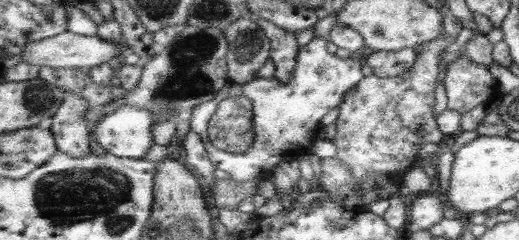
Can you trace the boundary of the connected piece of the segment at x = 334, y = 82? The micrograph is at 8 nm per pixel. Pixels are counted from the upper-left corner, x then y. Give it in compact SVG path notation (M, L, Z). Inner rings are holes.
M315 37L309 41L305 46L299 48L299 54L297 55L297 66L294 70L294 75L290 81L286 84L282 84L279 79L275 77L264 78L257 77L250 83L236 84L230 83L218 95L216 98L206 101L194 108L190 112L190 129L194 130L198 135L201 135L206 149L208 150L210 159L215 163L216 169L225 171L229 174L229 179L236 181L236 183L244 183L245 181L252 181L257 176L257 179L267 178L268 175L274 171L277 165L280 165L282 161L298 160L305 155L312 143L317 139L316 133L320 131L322 126L322 117L328 115L334 107L339 107L344 103L344 99L347 96L348 91L355 90L357 86L364 79L364 73L362 73L362 63L356 59L348 58L341 59L336 57L333 53L328 53L326 49L327 38ZM245 96L250 98L254 102L254 143L242 153L227 152L220 150L212 143L211 136L209 135L211 119L219 109L221 101L230 97Z

